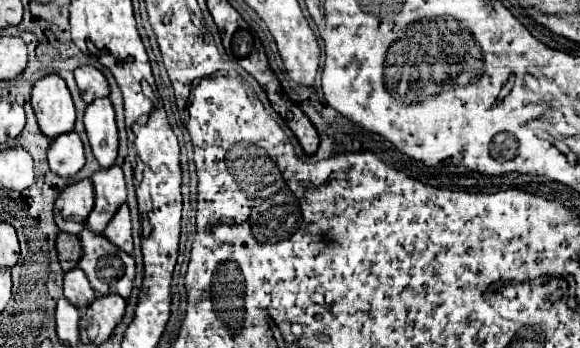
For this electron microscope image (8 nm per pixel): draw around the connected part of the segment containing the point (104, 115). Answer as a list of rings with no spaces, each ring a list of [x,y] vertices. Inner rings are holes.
[[[109,97],[95,99],[93,103],[87,105],[83,123],[93,155],[97,157],[101,167],[113,165],[117,159],[117,125]]]

